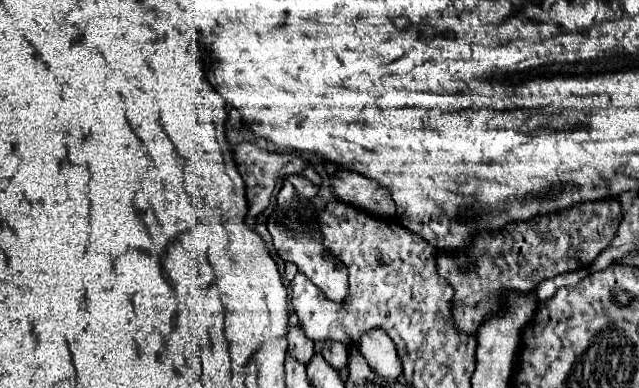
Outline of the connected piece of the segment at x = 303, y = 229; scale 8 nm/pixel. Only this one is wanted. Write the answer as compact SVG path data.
M284 181L284 187L278 193L278 203L274 213L268 217L268 231L274 239L274 247L280 259L290 261L302 271L316 287L324 291L324 295L332 301L344 301L348 293L348 271L346 267L332 255L326 253L320 231L314 225L314 207L308 199L302 199L296 195L292 183Z

